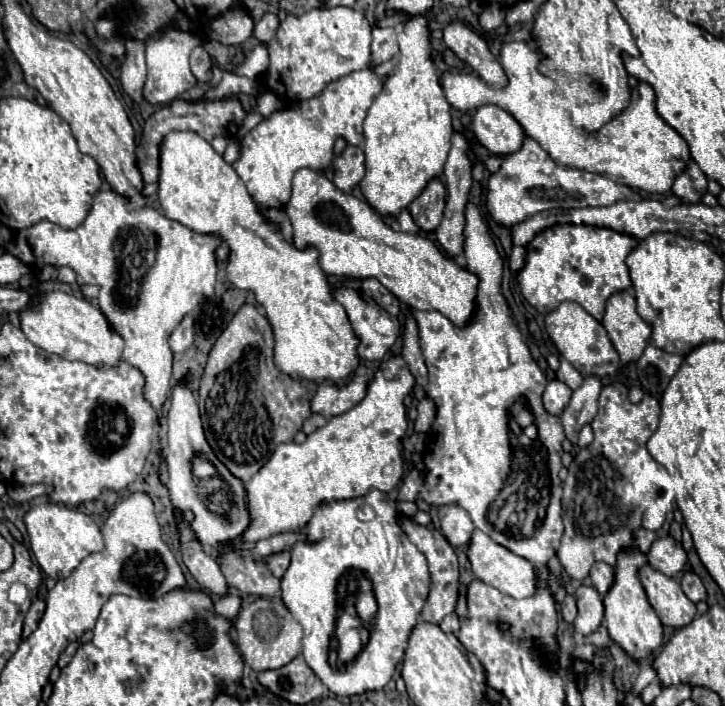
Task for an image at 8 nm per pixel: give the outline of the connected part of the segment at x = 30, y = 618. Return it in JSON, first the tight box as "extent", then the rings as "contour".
{"extent":[22,601,44,639],"contour":[[[34,601],[26,613],[26,619],[24,619],[24,633],[22,633],[22,639],[26,639],[34,627],[38,625],[40,617],[42,617],[42,611],[44,611],[44,601]]]}

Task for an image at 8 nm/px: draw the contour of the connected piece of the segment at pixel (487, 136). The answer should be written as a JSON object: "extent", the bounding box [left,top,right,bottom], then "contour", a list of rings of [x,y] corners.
{"extent":[472,105,524,155],"contour":[[[482,105],[472,119],[476,139],[493,155],[508,155],[518,151],[524,141],[522,127],[510,113],[496,105]]]}

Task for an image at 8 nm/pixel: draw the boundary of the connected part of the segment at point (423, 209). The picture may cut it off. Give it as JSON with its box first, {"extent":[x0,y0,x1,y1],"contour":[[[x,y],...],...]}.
{"extent":[408,179,446,231],"contour":[[[432,179],[422,195],[410,203],[408,211],[412,213],[414,223],[424,231],[434,231],[442,221],[446,203],[446,189],[440,179]]]}

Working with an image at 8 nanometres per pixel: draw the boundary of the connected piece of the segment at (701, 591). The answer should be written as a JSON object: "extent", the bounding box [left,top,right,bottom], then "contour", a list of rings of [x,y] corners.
{"extent":[682,571,706,603],"contour":[[[692,571],[690,573],[684,573],[684,577],[682,577],[682,591],[694,603],[706,599],[706,589],[704,589],[700,577],[696,573],[692,573]]]}

